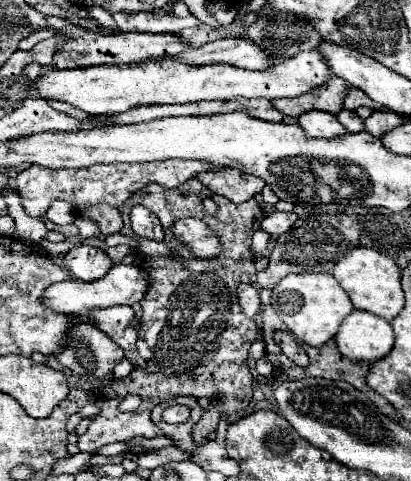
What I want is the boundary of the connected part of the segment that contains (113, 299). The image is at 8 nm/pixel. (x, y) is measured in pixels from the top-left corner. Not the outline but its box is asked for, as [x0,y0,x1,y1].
[42,264,148,314]

